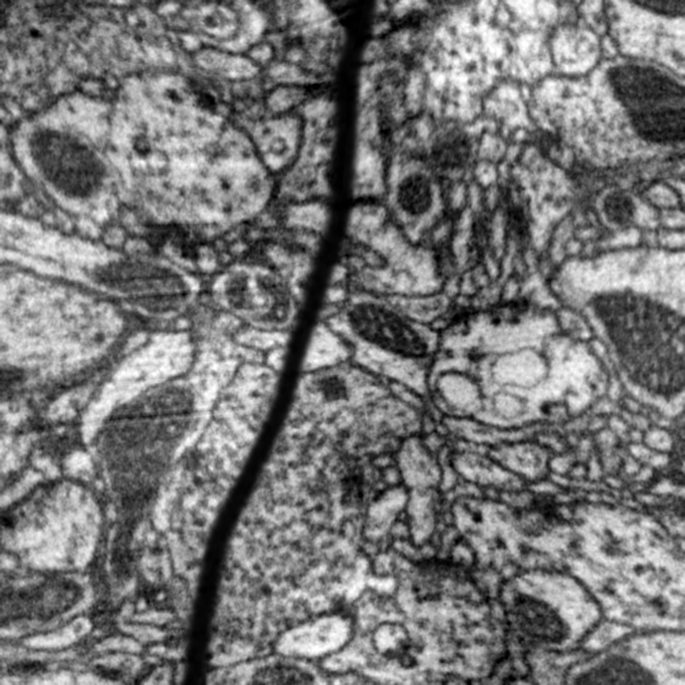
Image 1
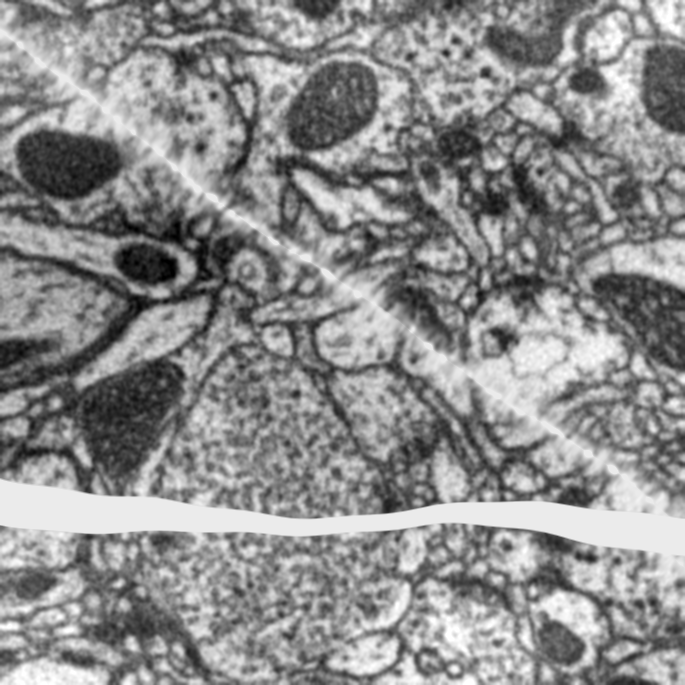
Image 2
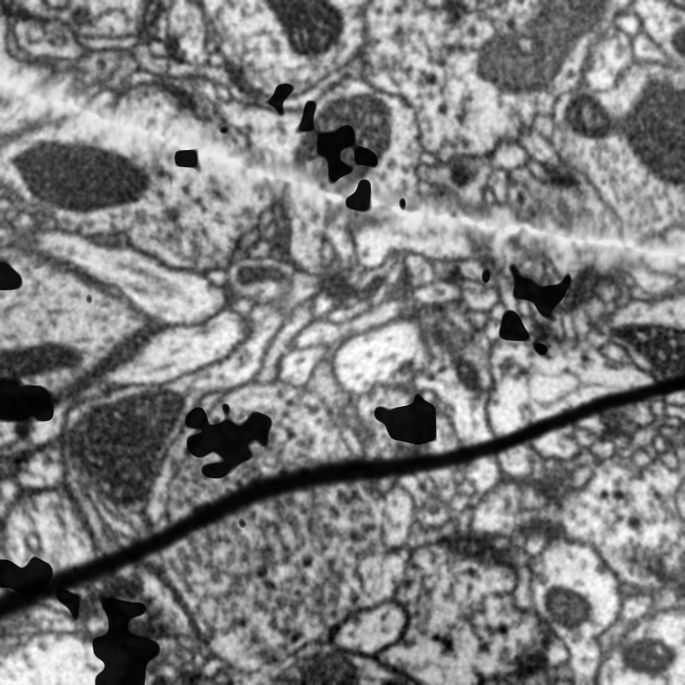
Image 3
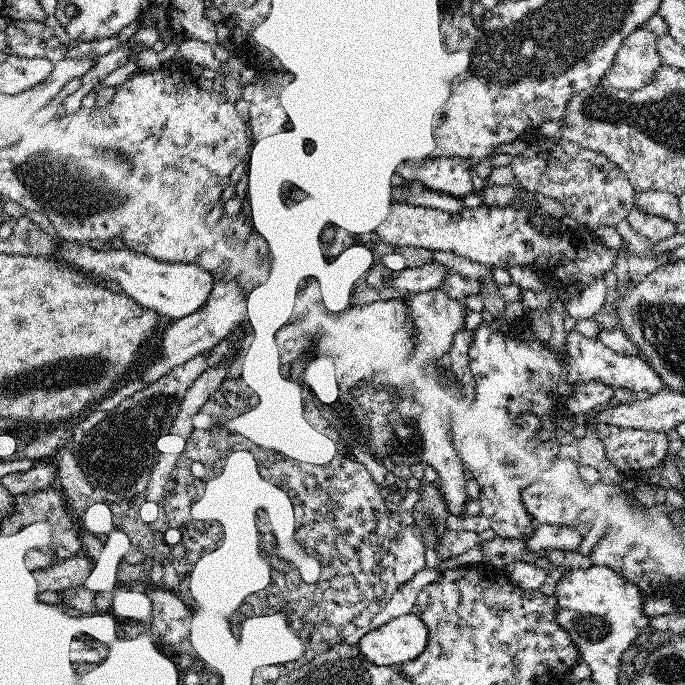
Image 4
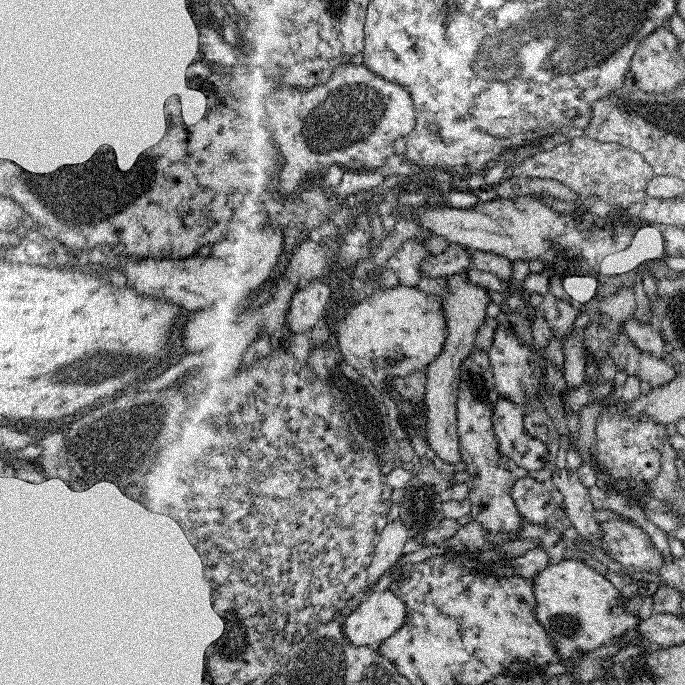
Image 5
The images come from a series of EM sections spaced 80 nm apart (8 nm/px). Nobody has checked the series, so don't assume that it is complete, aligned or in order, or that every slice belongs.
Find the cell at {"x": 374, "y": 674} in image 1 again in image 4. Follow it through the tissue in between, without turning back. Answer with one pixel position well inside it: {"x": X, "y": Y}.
{"x": 490, "y": 639}

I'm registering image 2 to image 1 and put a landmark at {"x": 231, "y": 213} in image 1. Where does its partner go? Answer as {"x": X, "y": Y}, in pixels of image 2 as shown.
{"x": 203, "y": 173}

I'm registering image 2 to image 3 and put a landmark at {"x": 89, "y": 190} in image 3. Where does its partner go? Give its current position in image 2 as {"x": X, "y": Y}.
{"x": 83, "y": 179}

